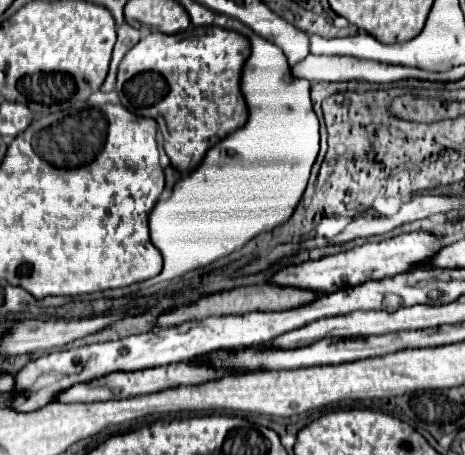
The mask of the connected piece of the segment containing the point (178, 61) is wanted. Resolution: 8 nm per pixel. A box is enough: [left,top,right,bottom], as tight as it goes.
[117,26,251,174]

